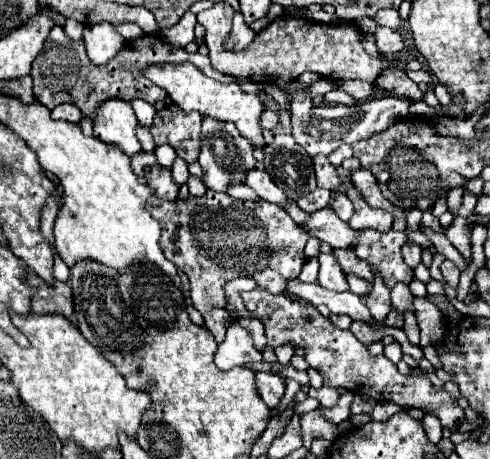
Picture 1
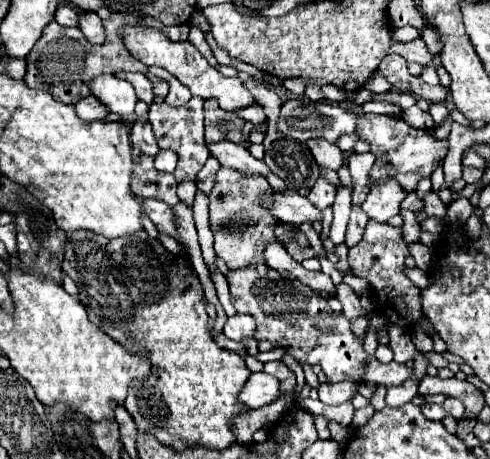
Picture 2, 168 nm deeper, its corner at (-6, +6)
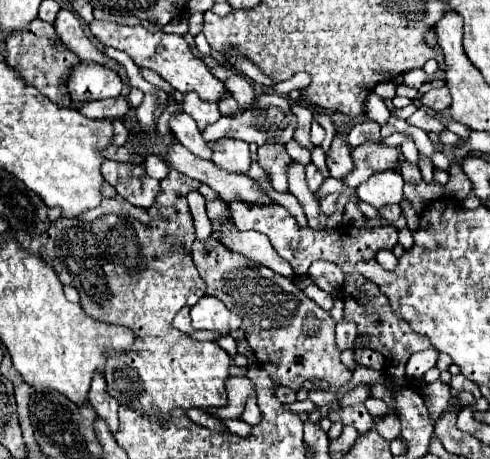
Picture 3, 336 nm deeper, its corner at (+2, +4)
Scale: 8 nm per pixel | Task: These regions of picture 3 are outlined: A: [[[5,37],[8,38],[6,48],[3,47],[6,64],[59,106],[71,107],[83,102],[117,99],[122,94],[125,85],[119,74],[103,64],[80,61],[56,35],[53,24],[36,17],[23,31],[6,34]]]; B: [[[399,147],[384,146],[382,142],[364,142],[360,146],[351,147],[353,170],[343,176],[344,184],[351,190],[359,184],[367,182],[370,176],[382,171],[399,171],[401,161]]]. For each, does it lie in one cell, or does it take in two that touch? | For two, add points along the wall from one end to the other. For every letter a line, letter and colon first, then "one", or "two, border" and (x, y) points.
A: two, border (80, 61), (68, 73), (65, 82), (69, 97), (74, 105)
B: one

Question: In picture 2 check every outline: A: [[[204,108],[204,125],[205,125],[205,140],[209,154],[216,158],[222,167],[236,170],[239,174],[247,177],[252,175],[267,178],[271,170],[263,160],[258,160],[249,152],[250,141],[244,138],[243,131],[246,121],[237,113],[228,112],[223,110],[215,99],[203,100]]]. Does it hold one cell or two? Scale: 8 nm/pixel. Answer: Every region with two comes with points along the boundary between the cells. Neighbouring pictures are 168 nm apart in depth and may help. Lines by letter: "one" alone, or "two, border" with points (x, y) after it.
A: two, border (207, 144), (226, 140), (241, 144), (247, 149)

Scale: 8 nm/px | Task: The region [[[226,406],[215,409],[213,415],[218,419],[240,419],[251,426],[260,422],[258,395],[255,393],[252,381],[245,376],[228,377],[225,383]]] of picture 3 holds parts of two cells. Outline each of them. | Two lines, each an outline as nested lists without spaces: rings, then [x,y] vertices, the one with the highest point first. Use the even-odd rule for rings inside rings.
[[[245,376],[228,377],[225,383],[227,403],[226,406],[215,409],[213,415],[218,419],[238,419],[244,412],[244,406],[251,394],[255,392],[252,381]]]
[[[255,392],[249,396],[246,405],[244,406],[244,412],[239,417],[240,420],[250,424],[251,426],[258,424],[258,422],[262,420],[261,415],[259,415],[257,398],[258,395]]]

